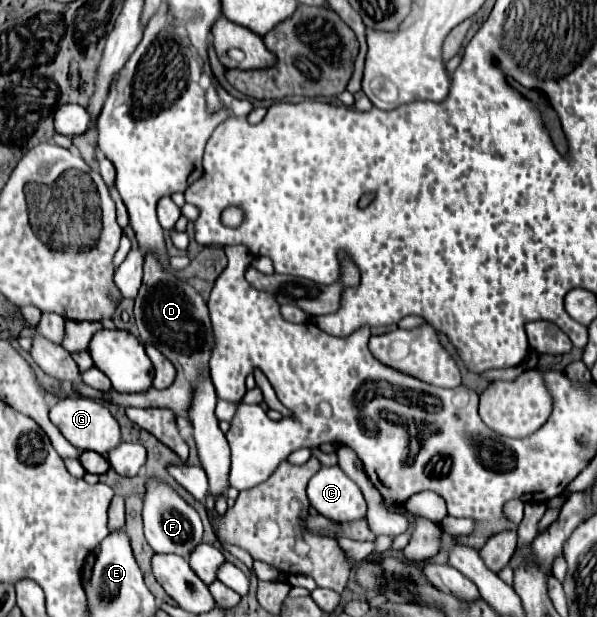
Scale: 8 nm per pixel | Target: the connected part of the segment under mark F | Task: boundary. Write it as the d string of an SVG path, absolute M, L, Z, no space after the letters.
M159 479L147 481L147 495L143 503L145 503L143 505L145 537L151 549L155 553L175 553L189 559L189 555L201 543L201 537L203 537L203 525L201 525L199 513L191 505L187 505L167 483Z

